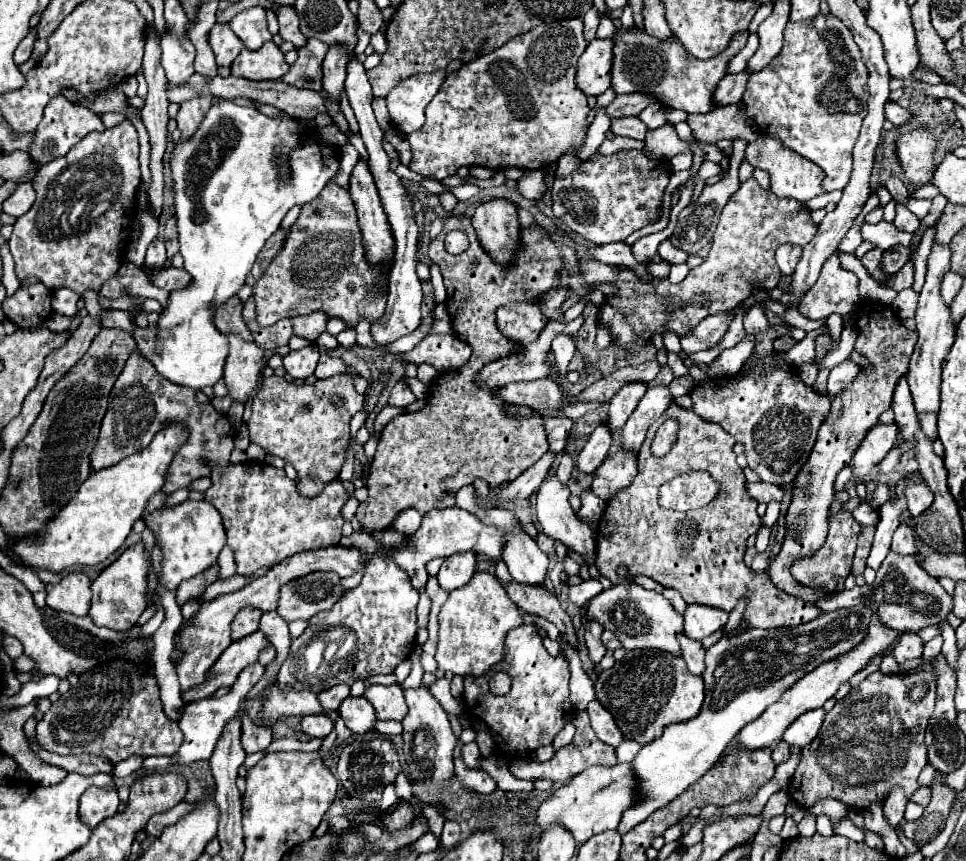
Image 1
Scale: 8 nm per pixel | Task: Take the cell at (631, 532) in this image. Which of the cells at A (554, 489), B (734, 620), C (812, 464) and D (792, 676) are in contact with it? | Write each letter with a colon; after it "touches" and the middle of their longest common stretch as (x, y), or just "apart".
A: touches (595, 548)
B: touches (744, 608)
C: touches (785, 591)
D: touches (786, 626)

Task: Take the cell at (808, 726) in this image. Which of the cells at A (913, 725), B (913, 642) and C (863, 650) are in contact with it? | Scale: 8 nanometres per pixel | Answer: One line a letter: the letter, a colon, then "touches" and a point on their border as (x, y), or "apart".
A: touches (817, 733)
B: apart
C: touches (797, 717)

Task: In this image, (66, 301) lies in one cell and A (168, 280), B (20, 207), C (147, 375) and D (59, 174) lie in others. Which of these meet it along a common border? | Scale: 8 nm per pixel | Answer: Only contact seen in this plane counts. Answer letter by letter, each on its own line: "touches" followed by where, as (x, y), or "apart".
A: apart
B: apart
C: apart
D: touches (67, 287)

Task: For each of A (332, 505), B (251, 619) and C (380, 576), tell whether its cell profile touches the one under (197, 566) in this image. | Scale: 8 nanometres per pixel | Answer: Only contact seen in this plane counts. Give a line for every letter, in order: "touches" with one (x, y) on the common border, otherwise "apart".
A: touches (219, 514)
B: apart
C: apart

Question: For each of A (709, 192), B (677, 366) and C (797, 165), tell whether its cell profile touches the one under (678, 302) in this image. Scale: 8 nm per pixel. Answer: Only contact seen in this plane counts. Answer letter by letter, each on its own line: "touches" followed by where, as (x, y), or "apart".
A: touches (721, 211)
B: apart
C: touches (786, 196)

